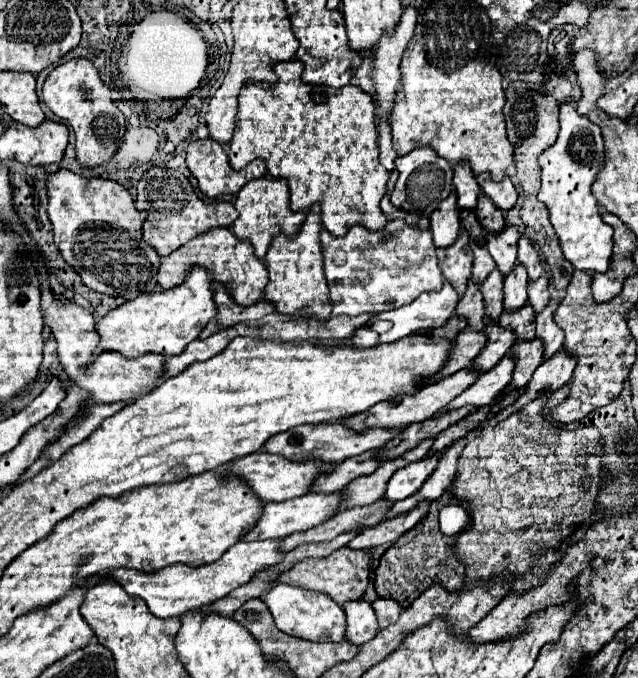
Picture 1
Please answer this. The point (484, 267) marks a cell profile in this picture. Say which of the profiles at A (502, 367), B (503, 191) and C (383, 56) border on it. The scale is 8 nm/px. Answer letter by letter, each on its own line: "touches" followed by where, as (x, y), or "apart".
A: apart
B: apart
C: apart

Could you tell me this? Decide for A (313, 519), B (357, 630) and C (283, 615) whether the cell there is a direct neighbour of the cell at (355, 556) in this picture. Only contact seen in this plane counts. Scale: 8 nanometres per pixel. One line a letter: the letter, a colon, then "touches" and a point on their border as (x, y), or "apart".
A: apart
B: touches (351, 600)
C: touches (312, 590)

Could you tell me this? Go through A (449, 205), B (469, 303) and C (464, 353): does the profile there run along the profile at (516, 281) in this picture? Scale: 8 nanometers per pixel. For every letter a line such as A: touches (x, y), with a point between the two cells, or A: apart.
A: apart
B: apart
C: apart

